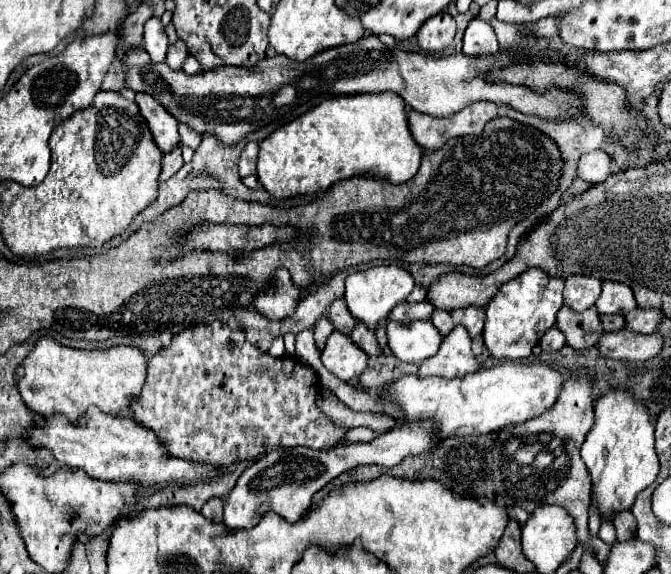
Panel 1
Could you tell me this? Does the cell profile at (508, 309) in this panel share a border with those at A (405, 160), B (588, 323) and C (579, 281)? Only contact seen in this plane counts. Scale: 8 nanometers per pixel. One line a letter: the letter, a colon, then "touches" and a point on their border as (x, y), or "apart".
A: apart
B: touches (557, 313)
C: touches (562, 292)

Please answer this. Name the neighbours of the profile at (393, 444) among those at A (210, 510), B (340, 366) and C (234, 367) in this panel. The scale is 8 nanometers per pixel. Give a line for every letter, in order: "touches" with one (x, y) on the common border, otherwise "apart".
A: touches (223, 510)
B: apart
C: touches (297, 446)

